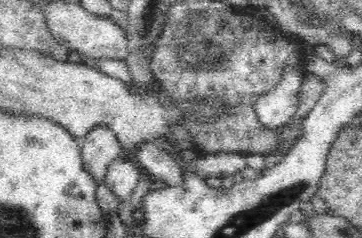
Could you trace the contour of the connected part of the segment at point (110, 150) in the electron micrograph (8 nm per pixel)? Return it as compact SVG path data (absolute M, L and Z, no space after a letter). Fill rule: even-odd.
M96 127L86 135L81 145L83 164L99 184L104 182L112 161L123 155L121 147L118 137L109 127Z

